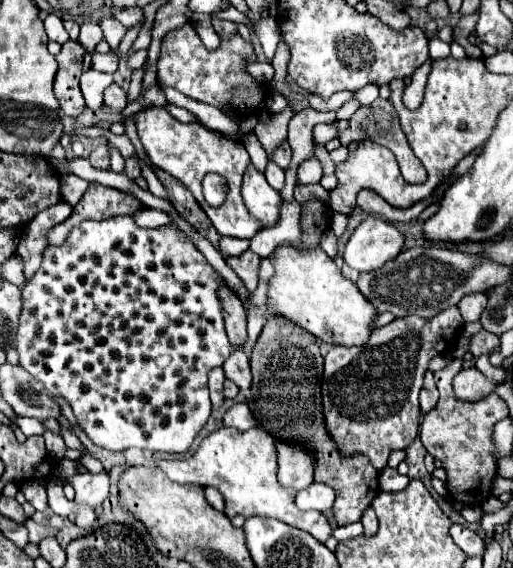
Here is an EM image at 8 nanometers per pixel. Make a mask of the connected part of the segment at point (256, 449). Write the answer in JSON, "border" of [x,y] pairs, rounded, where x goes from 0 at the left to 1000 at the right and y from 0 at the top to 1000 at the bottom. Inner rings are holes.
{"border":[[[507,750],[466,761],[458,754],[427,754],[411,761],[384,796],[361,810],[306,810],[302,813],[337,849],[345,852],[388,852],[388,856],[419,856],[439,873],[439,905],[454,912],[458,905],[485,908],[517,908],[540,912],[571,930],[602,937],[626,958],[649,940],[649,926],[641,923],[637,908],[626,901],[587,901],[575,891],[571,859],[552,859],[540,849],[540,792],[536,775],[528,764],[509,757]]]}

